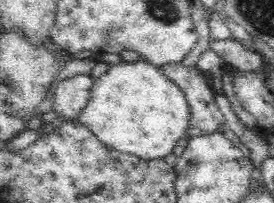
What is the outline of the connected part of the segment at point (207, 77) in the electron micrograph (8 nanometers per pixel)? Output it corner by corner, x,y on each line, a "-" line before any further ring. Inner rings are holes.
181,61
179,63
167,63
159,69
171,80
174,81
181,91
185,92
190,110
191,119
188,122
188,131
185,132
184,138
180,139
173,148
173,154
179,158
185,152
190,136
207,135
210,133
224,133
226,129
230,130
225,124
225,116
219,110
215,101
215,93
212,88
213,77
209,73
201,71
197,65
184,66

